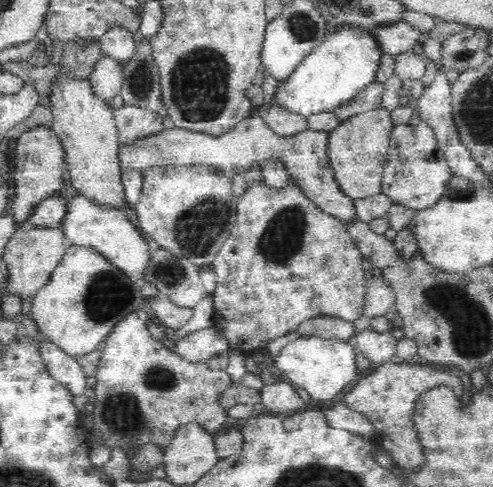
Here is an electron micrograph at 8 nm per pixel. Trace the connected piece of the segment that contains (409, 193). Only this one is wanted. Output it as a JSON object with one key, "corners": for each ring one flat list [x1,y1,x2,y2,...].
{"corners":[[413,115,408,122,394,126,381,180,381,191,393,203,402,204,414,212,430,208,444,192,451,173,433,130,419,115]]}

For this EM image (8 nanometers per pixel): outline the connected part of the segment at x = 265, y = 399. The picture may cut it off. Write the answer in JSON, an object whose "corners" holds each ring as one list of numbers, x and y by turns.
{"corners":[[263,383,259,390,260,404,272,414,288,416,304,409,304,401,292,383]]}

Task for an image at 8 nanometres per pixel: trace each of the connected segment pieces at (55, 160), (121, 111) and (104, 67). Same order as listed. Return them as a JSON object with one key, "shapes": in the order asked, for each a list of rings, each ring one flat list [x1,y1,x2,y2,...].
{"shapes":[[[35,126,23,132,16,138,14,152,14,200,9,211,17,231,28,226,28,218,46,198,62,193,67,187,68,163,64,145,50,126]],[[124,104,115,108,113,113,120,141,148,136,164,129,162,113,159,110]],[[102,55,96,60,96,64,94,64,88,77,92,81,96,94,111,101,114,96,121,92,123,64,110,56]]]}

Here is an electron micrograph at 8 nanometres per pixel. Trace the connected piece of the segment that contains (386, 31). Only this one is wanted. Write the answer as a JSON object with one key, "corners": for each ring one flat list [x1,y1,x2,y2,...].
{"corners":[[400,21,394,26,384,26,373,32,379,40,383,52,390,56,414,50,426,37,420,30,407,21]]}

